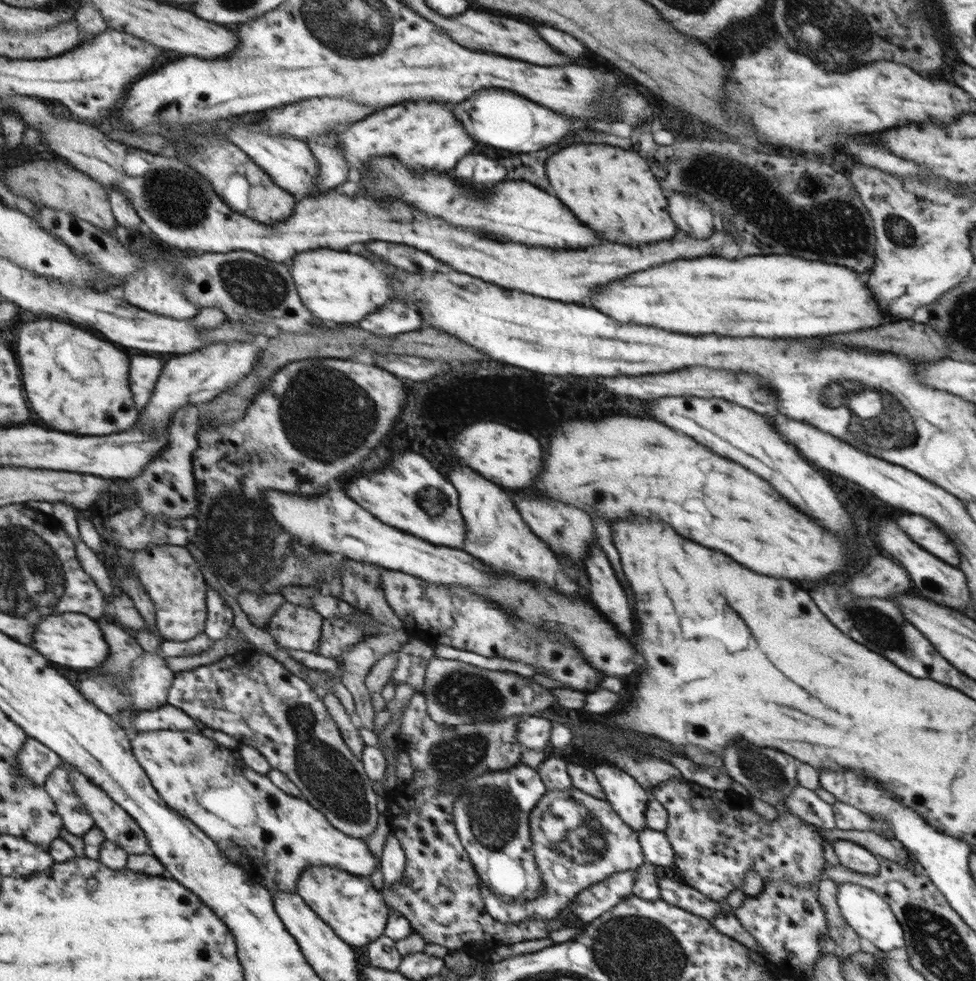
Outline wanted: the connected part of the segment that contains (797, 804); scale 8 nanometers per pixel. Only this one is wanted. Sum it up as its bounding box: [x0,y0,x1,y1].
[785,784,835,830]

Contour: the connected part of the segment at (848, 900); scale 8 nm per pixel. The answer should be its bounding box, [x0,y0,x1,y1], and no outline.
[835,883,903,951]

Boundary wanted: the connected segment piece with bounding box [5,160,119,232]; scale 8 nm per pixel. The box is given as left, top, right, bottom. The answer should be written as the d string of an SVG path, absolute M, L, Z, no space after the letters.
M57 160L25 162L5 172L5 184L9 184L9 188L19 196L29 196L29 200L37 200L40 205L72 213L107 232L115 232L115 227L119 225L107 188L103 186L103 183L93 179L89 173L75 168L69 162L67 164L57 162Z

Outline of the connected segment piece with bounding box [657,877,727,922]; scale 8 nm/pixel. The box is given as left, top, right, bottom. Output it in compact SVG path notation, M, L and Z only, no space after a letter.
M661 877L657 879L659 899L672 904L673 906L685 909L694 915L704 917L711 922L714 916L719 915L727 907L718 901L711 900L704 893L697 892L697 889L691 888L689 885L681 882L681 880L670 879L669 877Z

